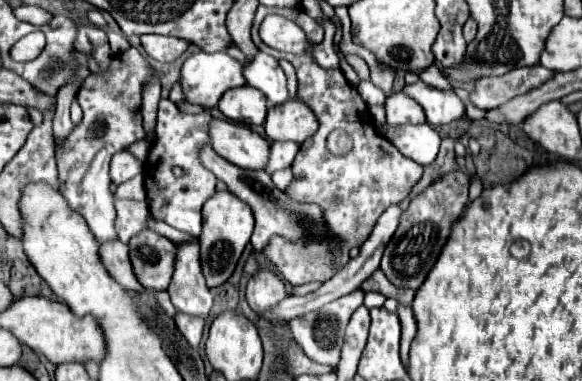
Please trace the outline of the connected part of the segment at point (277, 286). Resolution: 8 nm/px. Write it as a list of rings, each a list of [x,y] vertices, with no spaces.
[[[258,270],[258,274],[248,282],[248,288],[246,288],[246,300],[258,316],[264,316],[266,312],[270,312],[286,296],[288,292],[286,292],[284,280],[270,270]]]

